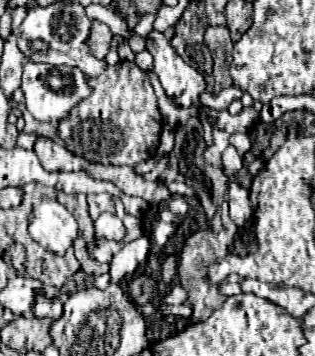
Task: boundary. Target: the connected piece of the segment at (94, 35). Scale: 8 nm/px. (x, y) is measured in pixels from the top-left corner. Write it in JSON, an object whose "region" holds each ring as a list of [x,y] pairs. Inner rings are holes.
{"region":[[[92,20],[92,30],[90,30],[90,50],[96,58],[104,58],[110,52],[110,42],[112,42],[112,32],[104,22]]]}

